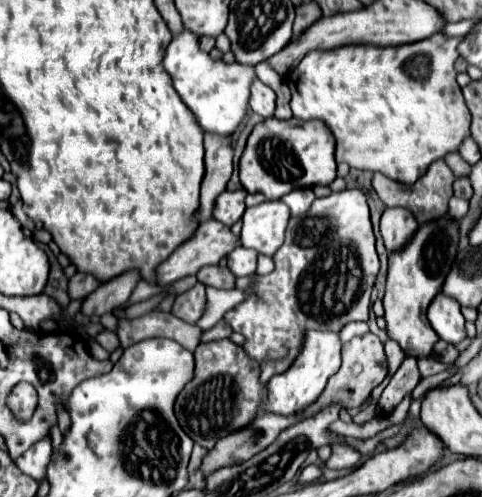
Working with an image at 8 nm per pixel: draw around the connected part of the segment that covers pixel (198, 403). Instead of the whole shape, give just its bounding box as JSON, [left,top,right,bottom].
[174,340,264,450]

